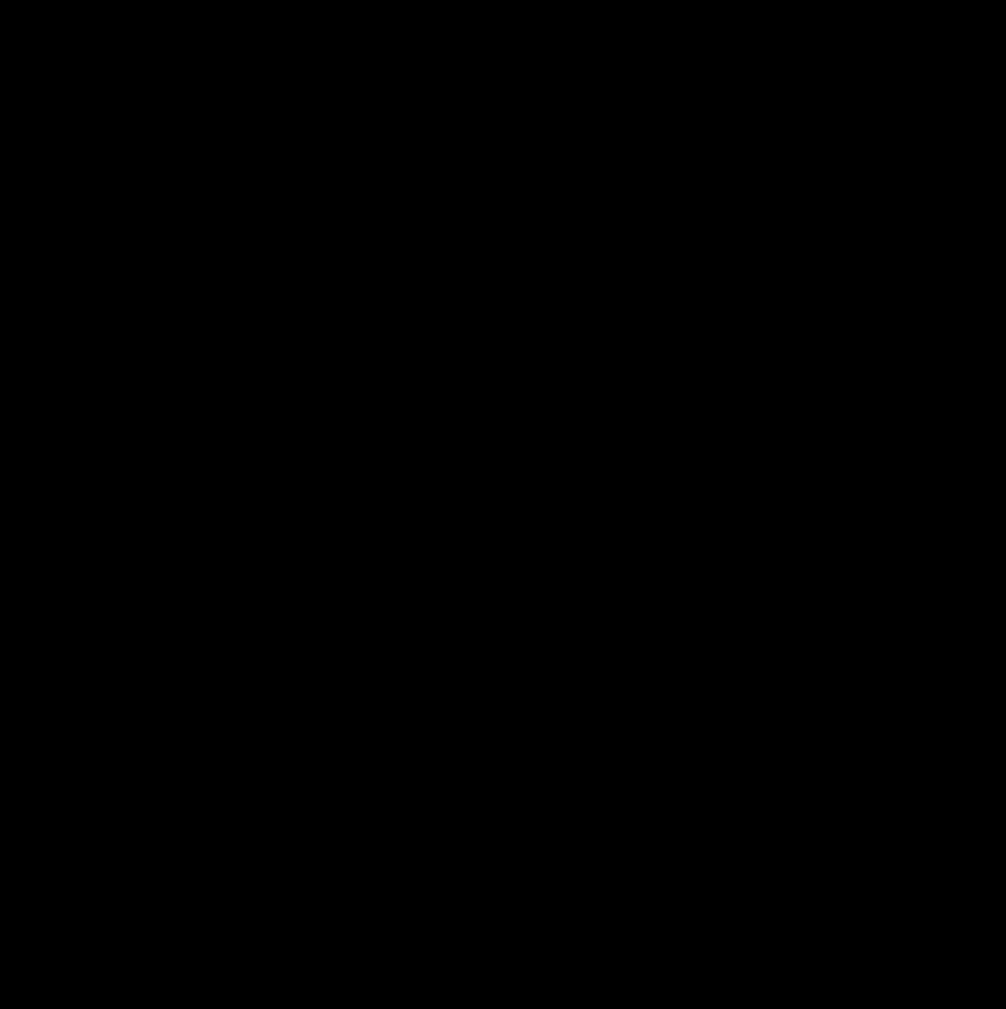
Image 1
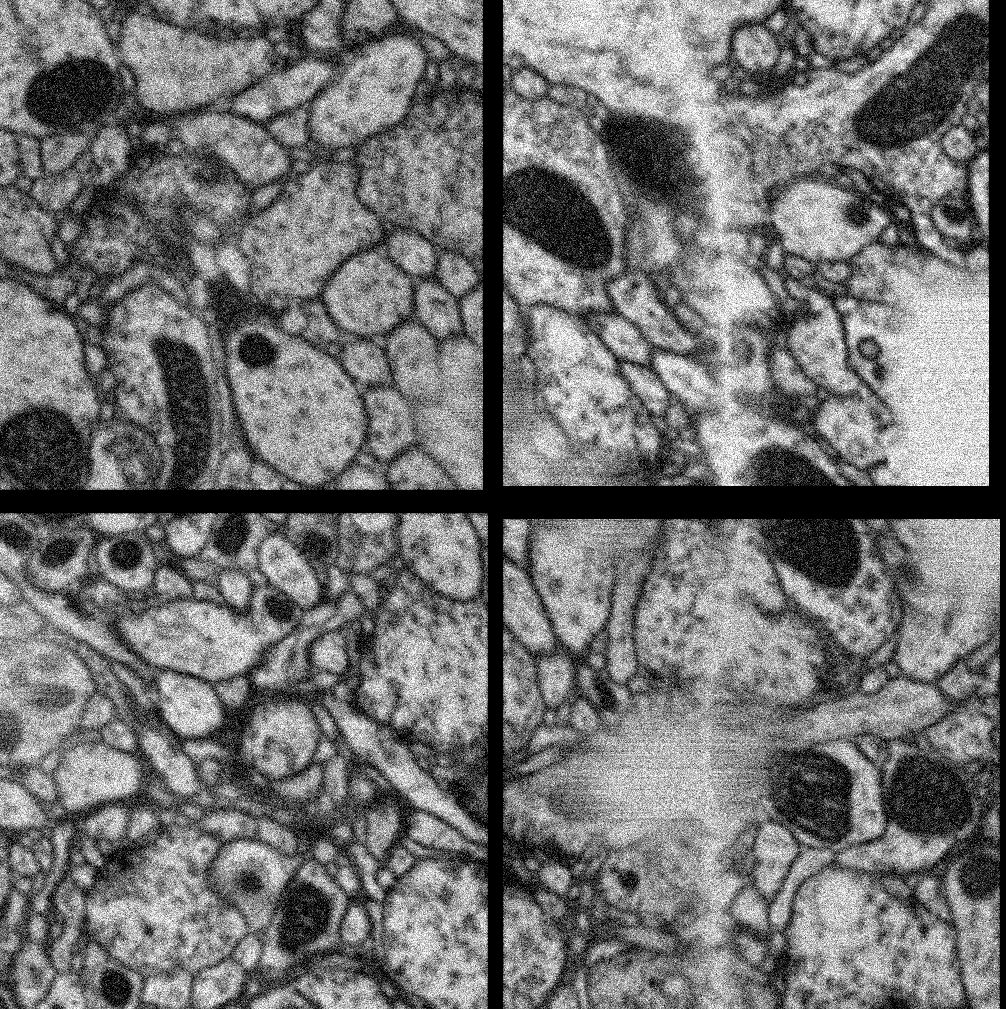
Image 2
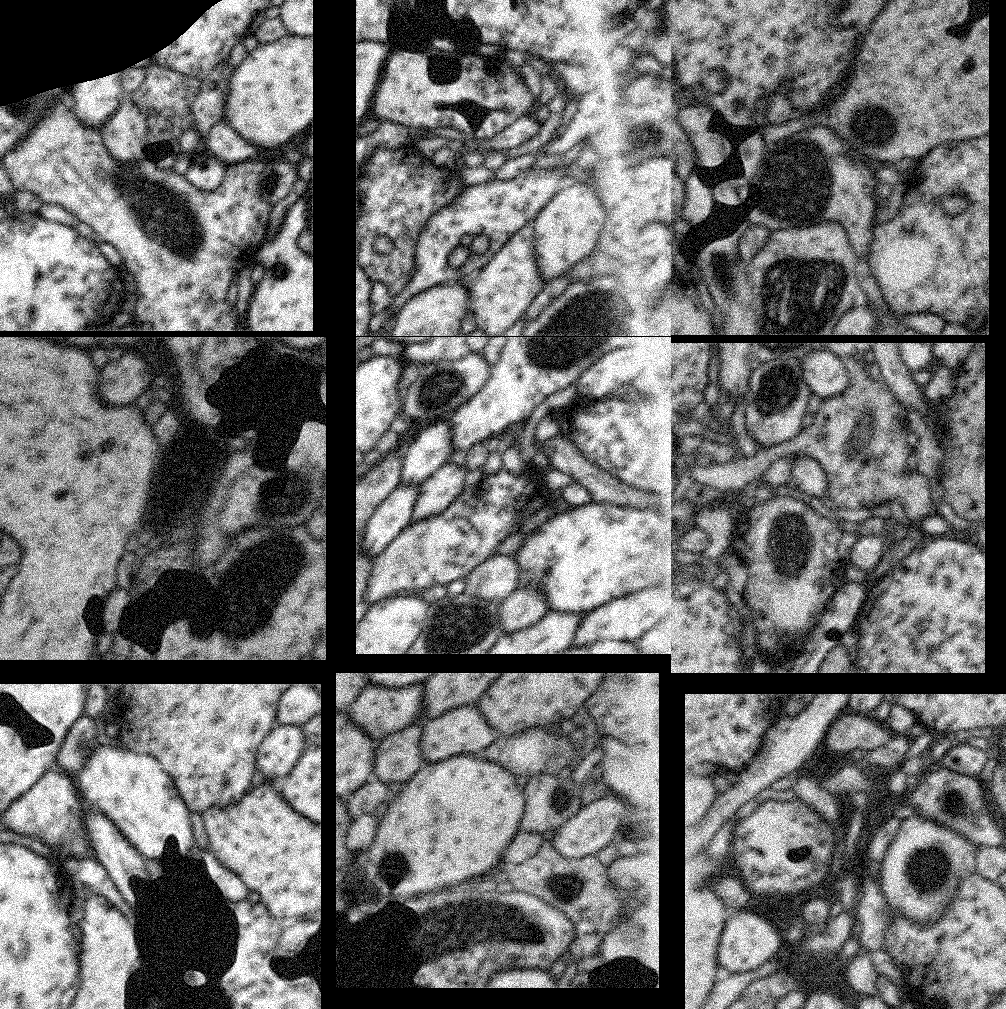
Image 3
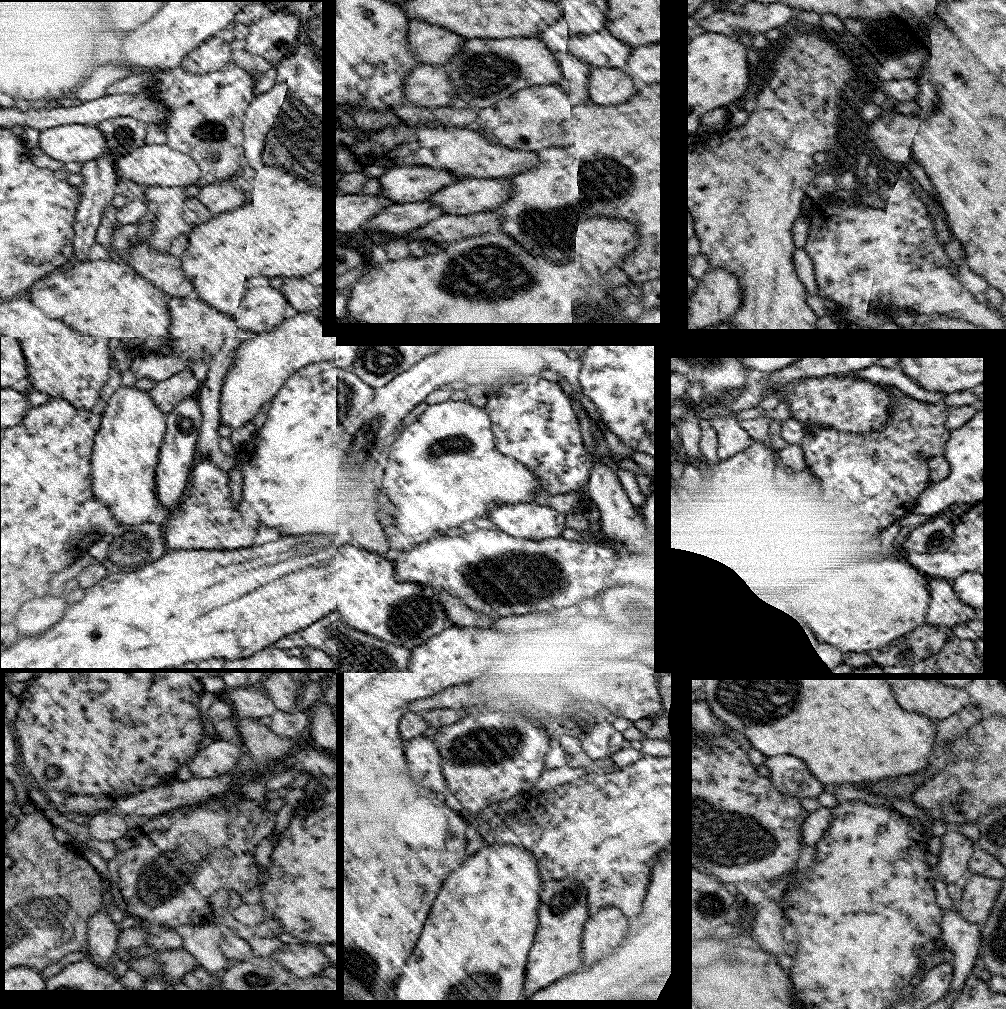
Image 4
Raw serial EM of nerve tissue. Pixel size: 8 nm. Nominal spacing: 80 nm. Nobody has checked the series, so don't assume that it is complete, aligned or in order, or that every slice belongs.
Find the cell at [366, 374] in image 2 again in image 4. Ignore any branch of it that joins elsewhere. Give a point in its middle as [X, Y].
[261, 309]

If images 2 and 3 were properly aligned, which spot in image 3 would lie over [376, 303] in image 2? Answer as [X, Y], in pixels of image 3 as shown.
[343, 746]

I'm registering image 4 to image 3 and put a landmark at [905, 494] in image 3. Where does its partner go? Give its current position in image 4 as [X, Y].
[43, 836]

